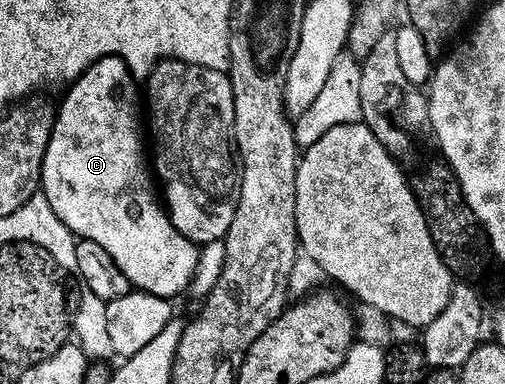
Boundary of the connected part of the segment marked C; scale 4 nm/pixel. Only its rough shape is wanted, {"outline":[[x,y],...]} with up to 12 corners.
{"outline":[[121,57],[71,82],[44,197],[130,283],[175,298],[193,238],[152,194]]}

